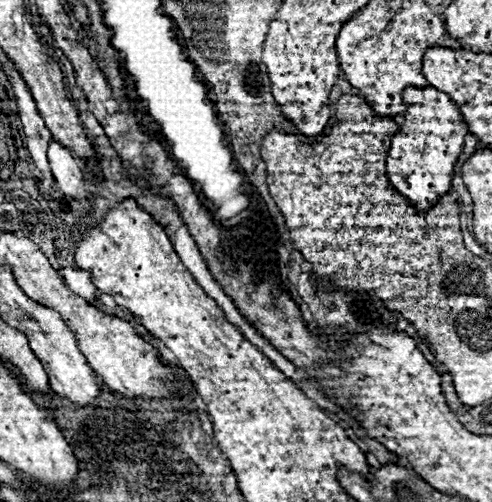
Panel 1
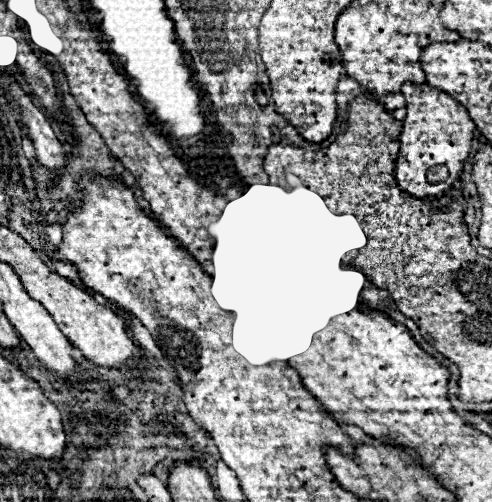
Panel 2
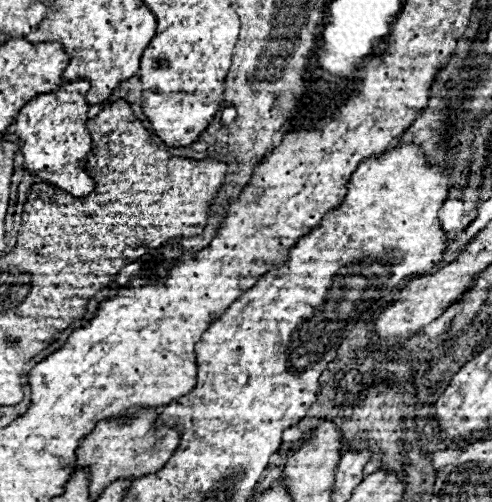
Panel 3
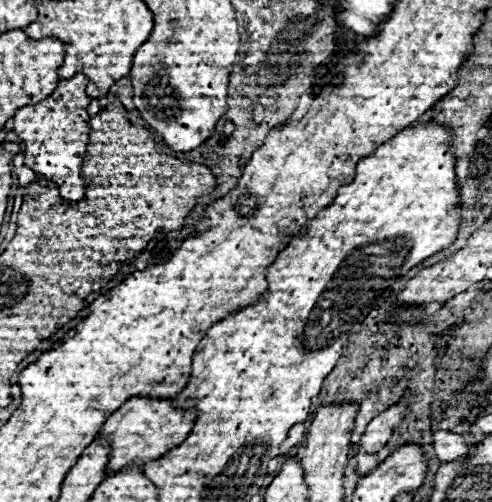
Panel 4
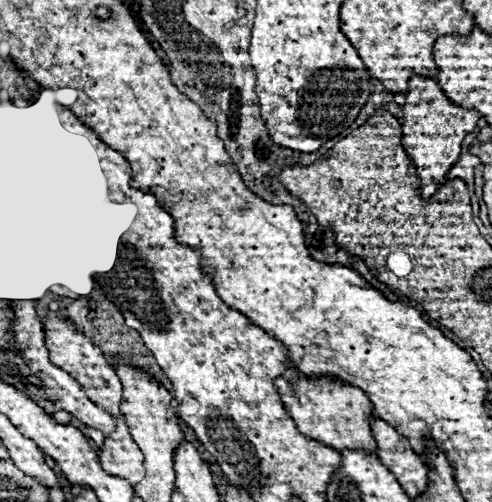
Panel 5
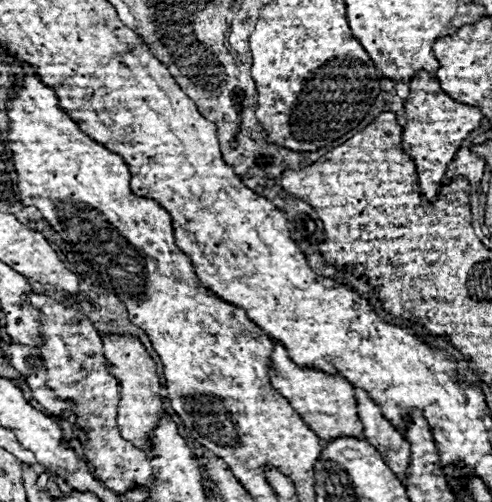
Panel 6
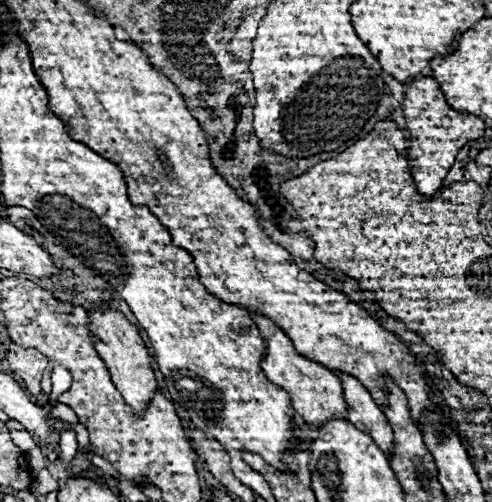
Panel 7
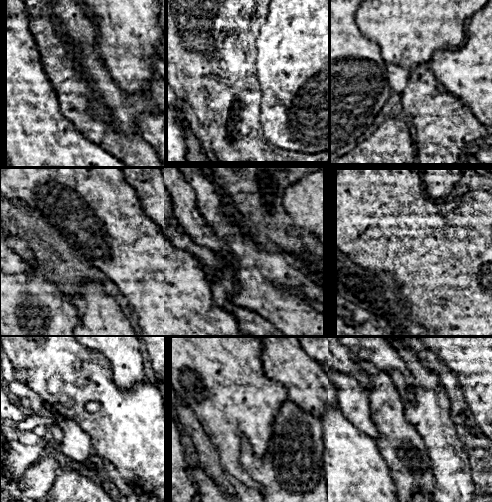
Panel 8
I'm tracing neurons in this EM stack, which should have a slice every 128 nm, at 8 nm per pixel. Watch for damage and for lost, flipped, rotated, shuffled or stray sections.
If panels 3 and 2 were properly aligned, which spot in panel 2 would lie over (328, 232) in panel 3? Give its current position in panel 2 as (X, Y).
(163, 232)

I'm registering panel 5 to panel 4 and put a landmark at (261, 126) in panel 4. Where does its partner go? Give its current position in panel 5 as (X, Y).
(228, 127)

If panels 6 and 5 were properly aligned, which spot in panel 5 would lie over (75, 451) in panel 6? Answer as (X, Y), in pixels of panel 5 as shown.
(79, 445)

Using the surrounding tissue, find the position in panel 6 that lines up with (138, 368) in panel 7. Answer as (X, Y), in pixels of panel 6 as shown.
(134, 370)

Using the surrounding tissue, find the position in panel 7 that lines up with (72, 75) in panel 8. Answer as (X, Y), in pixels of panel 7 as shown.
(61, 78)

